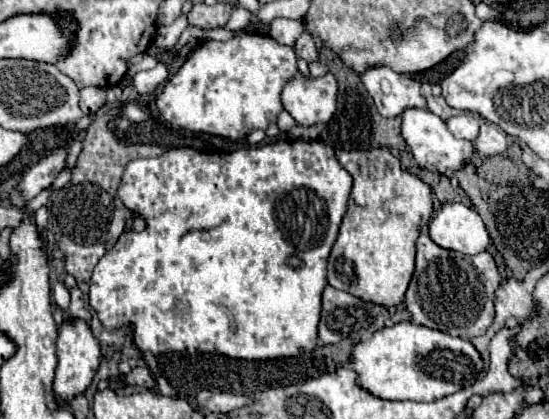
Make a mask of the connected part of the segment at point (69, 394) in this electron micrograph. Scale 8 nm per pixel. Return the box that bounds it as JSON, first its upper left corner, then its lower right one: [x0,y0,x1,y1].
[54,321,100,403]

